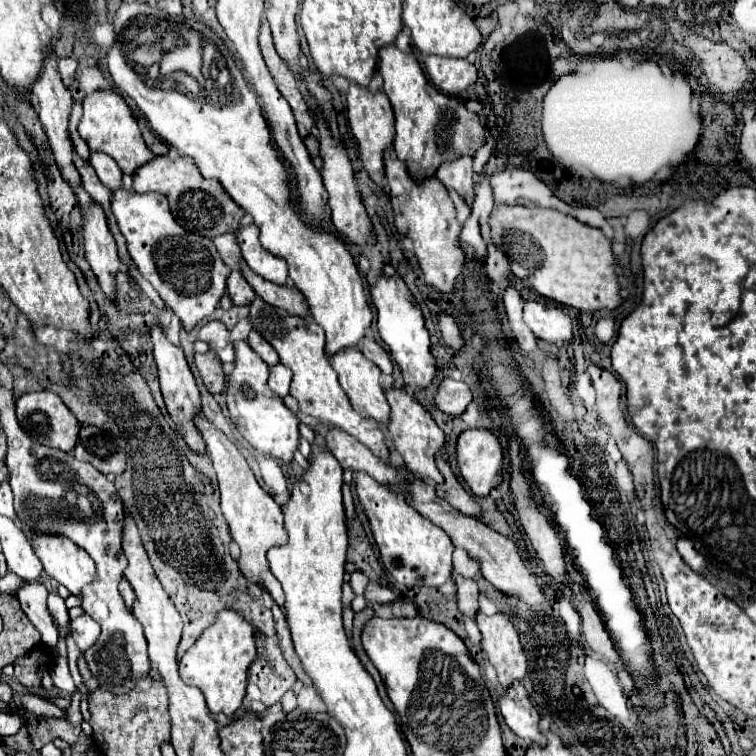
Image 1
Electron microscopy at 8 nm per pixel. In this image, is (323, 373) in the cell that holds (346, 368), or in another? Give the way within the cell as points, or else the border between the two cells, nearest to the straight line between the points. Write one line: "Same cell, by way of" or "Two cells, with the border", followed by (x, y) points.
Two cells, with the border (327, 355), (353, 408), (358, 413), (373, 417), (376, 423), (385, 426)

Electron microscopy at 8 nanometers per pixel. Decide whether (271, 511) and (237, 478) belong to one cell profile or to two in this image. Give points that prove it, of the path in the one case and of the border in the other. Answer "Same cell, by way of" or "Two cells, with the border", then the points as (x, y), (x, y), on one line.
Same cell, by way of (256, 497)

